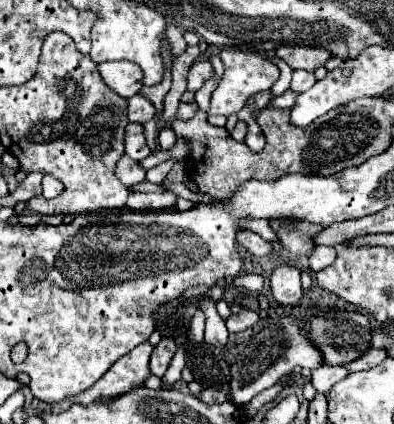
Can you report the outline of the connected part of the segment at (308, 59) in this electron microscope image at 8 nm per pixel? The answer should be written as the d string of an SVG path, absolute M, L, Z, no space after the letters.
M278 46L276 56L282 58L292 70L314 72L330 58L330 52L314 46Z

